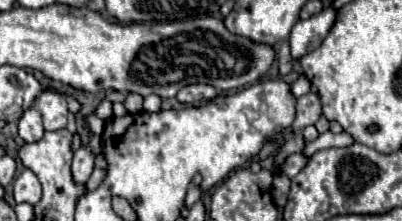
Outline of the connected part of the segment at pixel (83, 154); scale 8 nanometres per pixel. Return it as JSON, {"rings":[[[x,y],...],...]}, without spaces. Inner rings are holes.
{"rings":[[[92,135],[86,145],[76,149],[72,161],[72,173],[78,183],[86,183],[90,179],[98,153],[102,153],[102,135]]]}

